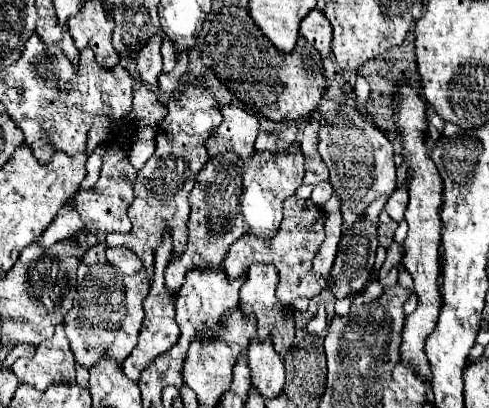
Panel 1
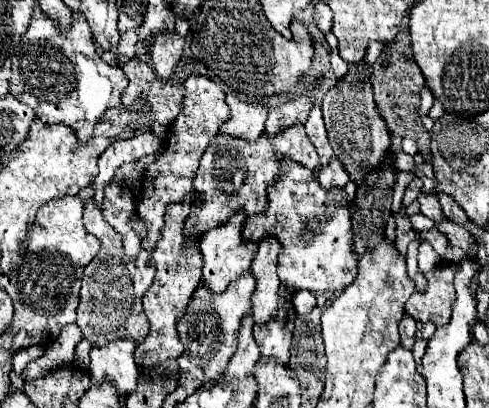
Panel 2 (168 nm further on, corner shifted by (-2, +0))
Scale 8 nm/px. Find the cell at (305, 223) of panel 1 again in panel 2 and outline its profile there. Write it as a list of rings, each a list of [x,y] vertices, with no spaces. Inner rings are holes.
[[[284,161],[282,173],[268,189],[266,213],[248,217],[242,237],[258,243],[266,235],[274,235],[282,243],[278,257],[278,277],[282,283],[294,289],[306,291],[342,291],[356,277],[358,257],[352,245],[350,201],[346,201],[344,189],[322,189],[314,171],[298,165],[296,161]]]

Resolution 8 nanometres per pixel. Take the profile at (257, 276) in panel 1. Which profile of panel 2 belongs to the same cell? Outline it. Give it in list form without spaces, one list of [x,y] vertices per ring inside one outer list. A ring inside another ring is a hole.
[[[264,237],[258,245],[258,253],[252,261],[252,273],[256,277],[256,289],[252,295],[252,315],[256,325],[266,325],[278,311],[278,275],[276,275],[276,261],[280,253],[276,237]]]

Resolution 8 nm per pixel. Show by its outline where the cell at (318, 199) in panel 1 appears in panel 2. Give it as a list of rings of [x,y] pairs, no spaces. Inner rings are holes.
[[[338,157],[330,159],[330,165],[326,169],[322,169],[318,179],[320,179],[320,185],[326,187],[326,189],[330,189],[330,187],[344,187],[350,181],[350,177],[348,177],[342,161],[338,161]]]

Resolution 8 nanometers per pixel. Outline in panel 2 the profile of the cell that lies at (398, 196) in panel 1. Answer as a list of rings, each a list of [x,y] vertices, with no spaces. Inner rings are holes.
[[[414,177],[412,179],[412,183],[406,187],[406,193],[404,193],[404,199],[402,199],[402,203],[408,207],[412,201],[416,201],[418,199],[418,195],[422,193],[422,181],[418,179],[418,177]]]

